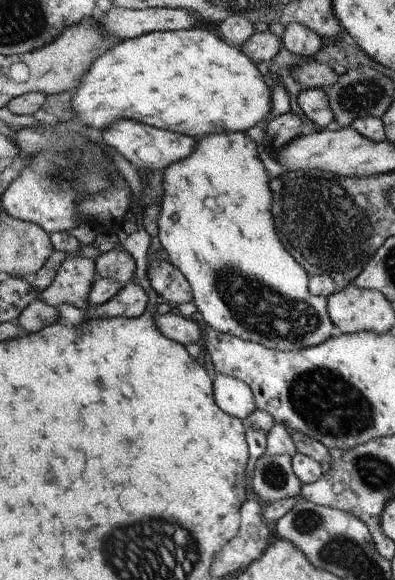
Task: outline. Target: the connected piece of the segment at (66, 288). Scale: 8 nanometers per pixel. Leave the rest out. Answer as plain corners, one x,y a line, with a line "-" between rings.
68,255
40,299
51,306
70,304
85,310
89,306
91,289
97,276
94,260

